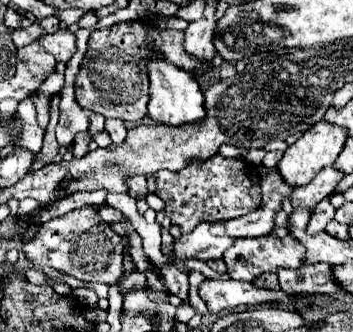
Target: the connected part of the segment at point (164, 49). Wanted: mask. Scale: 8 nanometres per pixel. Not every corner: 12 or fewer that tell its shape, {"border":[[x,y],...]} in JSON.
{"border":[[138,21],[92,31],[76,101],[104,117],[146,117],[148,45],[186,71],[182,31]]}

